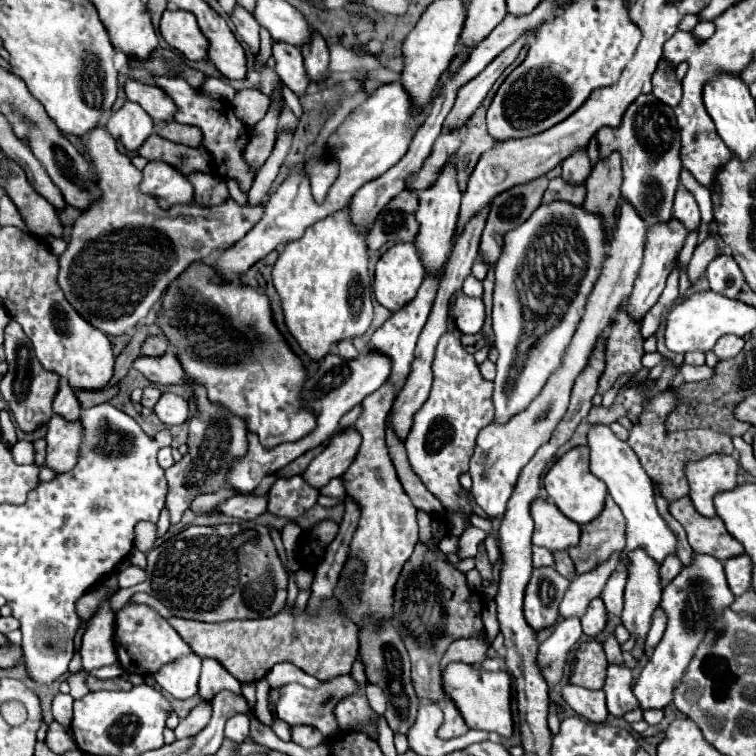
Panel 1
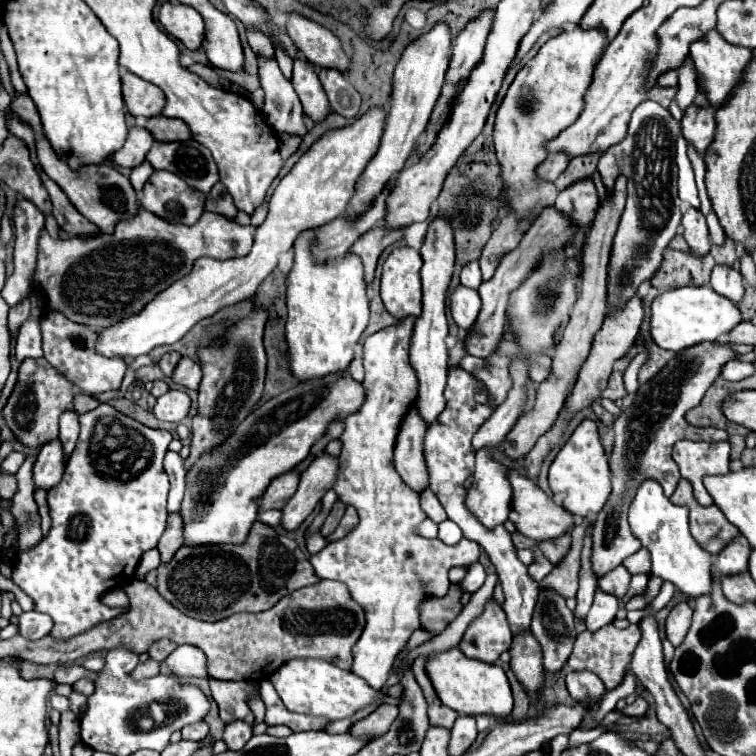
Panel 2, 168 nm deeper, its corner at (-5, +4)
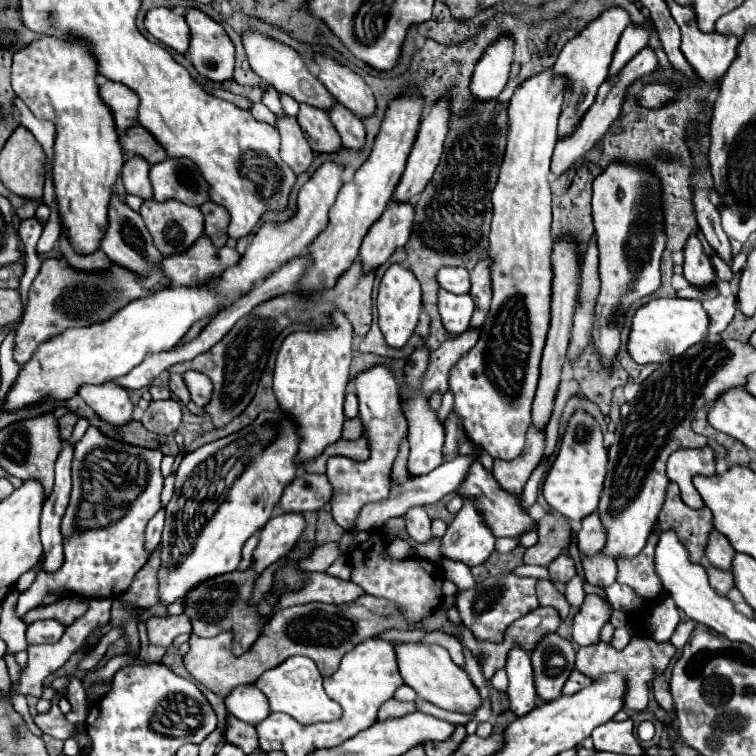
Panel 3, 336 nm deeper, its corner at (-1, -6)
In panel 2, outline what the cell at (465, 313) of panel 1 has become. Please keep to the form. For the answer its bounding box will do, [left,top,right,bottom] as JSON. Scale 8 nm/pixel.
[449,286,481,330]

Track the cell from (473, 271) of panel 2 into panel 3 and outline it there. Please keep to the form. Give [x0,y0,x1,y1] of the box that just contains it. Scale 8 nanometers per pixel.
[437,268,469,294]

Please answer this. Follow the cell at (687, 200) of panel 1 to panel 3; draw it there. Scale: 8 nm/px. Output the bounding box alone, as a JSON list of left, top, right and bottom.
[683,236,717,288]

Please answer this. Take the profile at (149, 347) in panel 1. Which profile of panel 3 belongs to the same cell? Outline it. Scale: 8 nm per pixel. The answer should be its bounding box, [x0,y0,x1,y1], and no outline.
[169,374,205,416]

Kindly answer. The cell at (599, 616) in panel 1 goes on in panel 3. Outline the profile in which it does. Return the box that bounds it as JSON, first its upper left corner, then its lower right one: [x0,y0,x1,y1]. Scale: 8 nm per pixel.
[573,594,611,646]

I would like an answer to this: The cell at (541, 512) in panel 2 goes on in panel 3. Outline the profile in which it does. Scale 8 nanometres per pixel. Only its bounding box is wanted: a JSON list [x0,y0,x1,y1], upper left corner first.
[457,462,533,538]

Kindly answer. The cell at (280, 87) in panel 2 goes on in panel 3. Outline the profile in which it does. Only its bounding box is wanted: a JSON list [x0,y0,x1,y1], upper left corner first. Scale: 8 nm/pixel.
[277,116,315,174]

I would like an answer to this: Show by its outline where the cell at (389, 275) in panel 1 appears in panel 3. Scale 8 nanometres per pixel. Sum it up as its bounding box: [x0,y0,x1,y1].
[377,264,421,348]

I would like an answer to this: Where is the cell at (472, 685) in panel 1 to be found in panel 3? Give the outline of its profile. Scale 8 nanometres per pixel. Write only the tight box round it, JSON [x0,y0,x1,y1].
[395,642,483,712]

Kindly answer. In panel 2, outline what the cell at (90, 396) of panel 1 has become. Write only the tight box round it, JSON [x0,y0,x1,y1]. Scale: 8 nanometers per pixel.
[73,392,101,414]

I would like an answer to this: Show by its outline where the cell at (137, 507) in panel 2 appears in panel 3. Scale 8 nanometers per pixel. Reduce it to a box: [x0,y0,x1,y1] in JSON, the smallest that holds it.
[16,426,163,619]

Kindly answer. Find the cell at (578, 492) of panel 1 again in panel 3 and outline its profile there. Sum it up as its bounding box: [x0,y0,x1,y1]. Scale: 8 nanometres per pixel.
[543,410,607,522]

